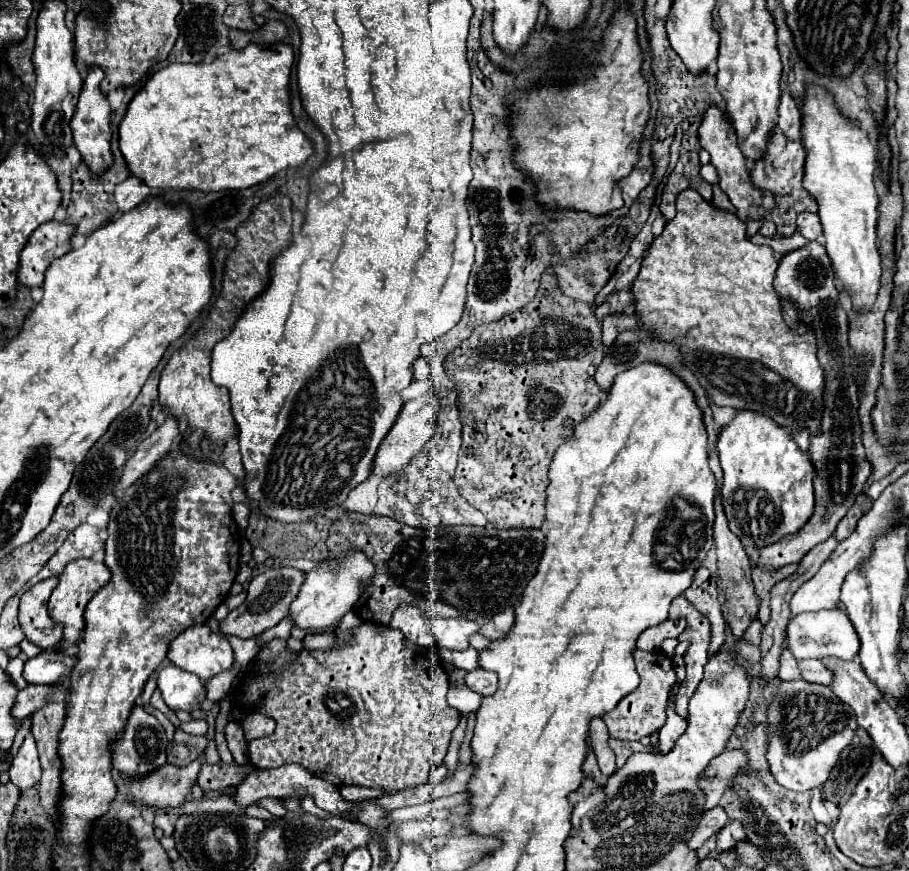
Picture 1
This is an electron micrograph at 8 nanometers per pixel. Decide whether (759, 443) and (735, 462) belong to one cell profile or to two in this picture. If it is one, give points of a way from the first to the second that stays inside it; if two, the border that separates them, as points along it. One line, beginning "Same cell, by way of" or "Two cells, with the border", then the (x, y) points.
Same cell, by way of (747, 454)

